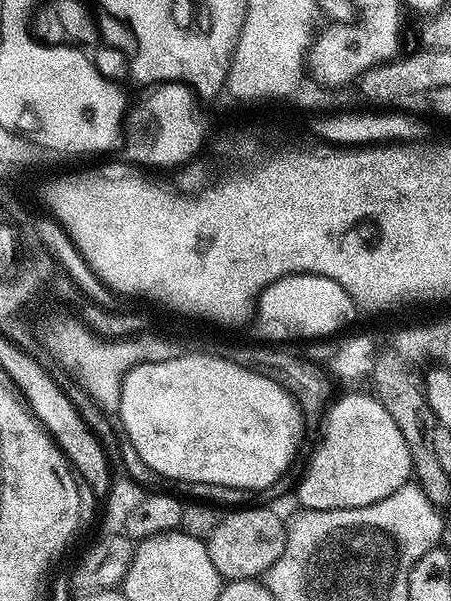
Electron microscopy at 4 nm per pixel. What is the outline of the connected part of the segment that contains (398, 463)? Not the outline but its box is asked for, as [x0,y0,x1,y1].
[297,395,413,510]

